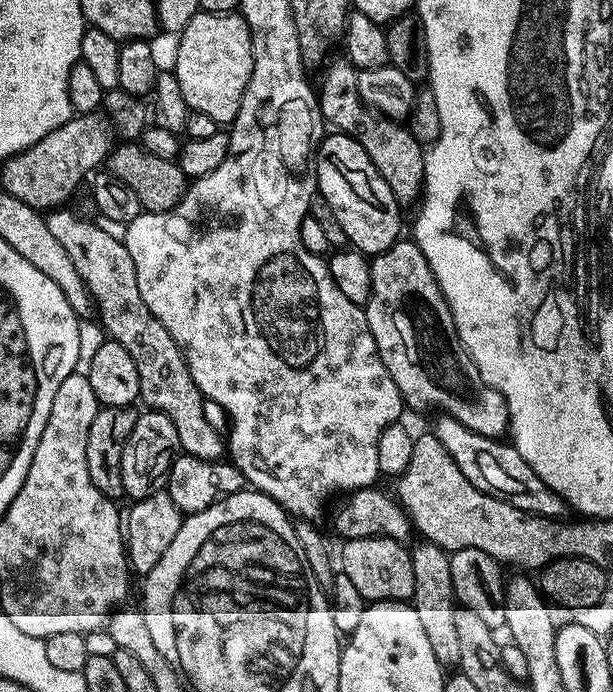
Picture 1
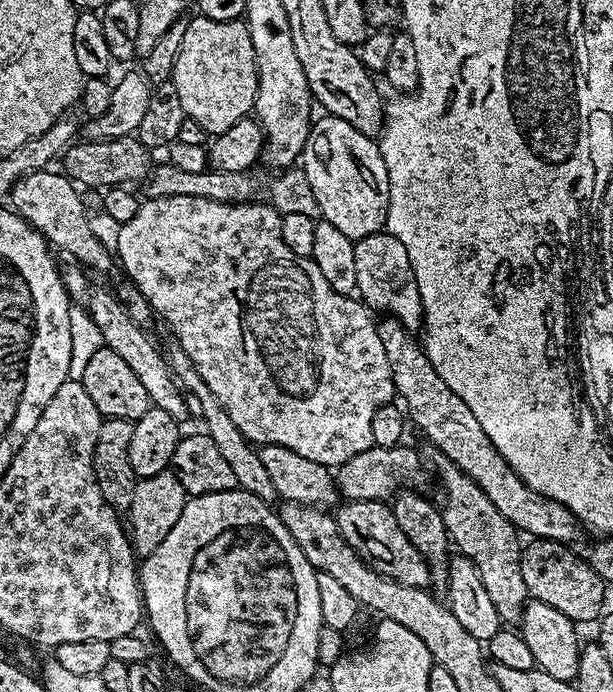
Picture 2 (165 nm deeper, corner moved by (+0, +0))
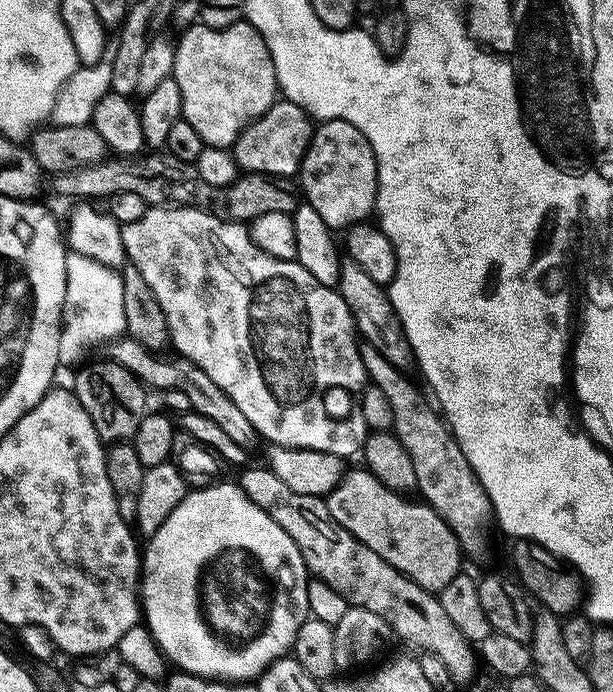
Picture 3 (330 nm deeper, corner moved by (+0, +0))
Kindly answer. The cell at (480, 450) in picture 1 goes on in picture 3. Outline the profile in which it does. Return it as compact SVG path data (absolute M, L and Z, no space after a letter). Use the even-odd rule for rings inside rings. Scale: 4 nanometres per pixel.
M347 258L340 261L340 283L338 285L340 297L346 302L346 306L356 321L357 331L371 344L375 345L378 351L394 367L401 370L411 369L414 364L412 348L404 336L404 328L396 316L392 300L388 297L385 285L374 282L358 262Z

